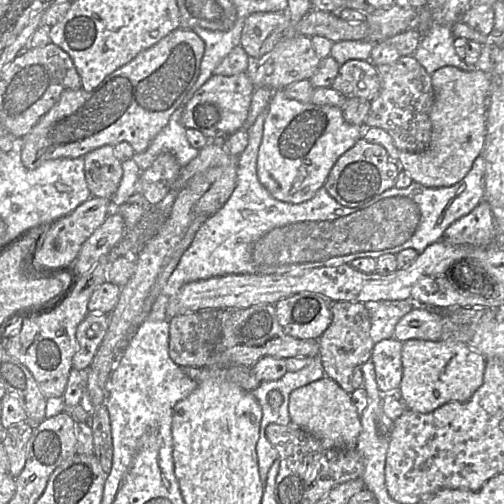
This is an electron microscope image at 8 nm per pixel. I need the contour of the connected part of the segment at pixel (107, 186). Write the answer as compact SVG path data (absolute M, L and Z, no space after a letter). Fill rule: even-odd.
M102 146L86 154L84 173L92 197L111 199L123 175L122 163L114 155L114 146Z

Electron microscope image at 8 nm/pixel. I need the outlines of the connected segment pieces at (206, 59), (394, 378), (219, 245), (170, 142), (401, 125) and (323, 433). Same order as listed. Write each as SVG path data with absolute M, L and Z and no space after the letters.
M236 18L234 26L224 32L210 31L200 27L192 30L203 40L205 51L200 64L199 76L190 89L188 98L214 75L214 69L240 44L244 22L245 18Z
M391 338L383 339L373 347L371 360L383 395L399 389L403 374L402 346L402 342Z
M266 111L260 113L247 129L248 144L238 157L237 183L228 201L198 229L188 249L155 299L147 319L168 320L166 307L169 299L187 283L229 274L301 275L309 269L336 267L363 257L377 259L384 254L397 254L404 249L414 249L419 254L429 245L439 241L445 230L459 218L469 214L484 200L485 161L478 156L467 175L449 187L428 188L414 181L406 188L390 188L357 207L339 204L322 187L308 201L291 204L276 200L257 177L258 151L263 137Z
M180 108L171 115L168 124L156 135L144 152L134 153L132 160L136 162L140 173L163 152L173 154L181 168L199 154L199 150L193 148L186 138L186 128L181 123L182 110L183 108Z
M413 55L401 56L394 63L380 65L377 69L381 87L378 95L370 102L364 127L384 129L392 137L399 151L424 151L429 146L432 132L434 90L431 75Z
M328 376L293 390L289 397L291 422L337 449L356 449L361 431L360 414L352 402L351 394Z

